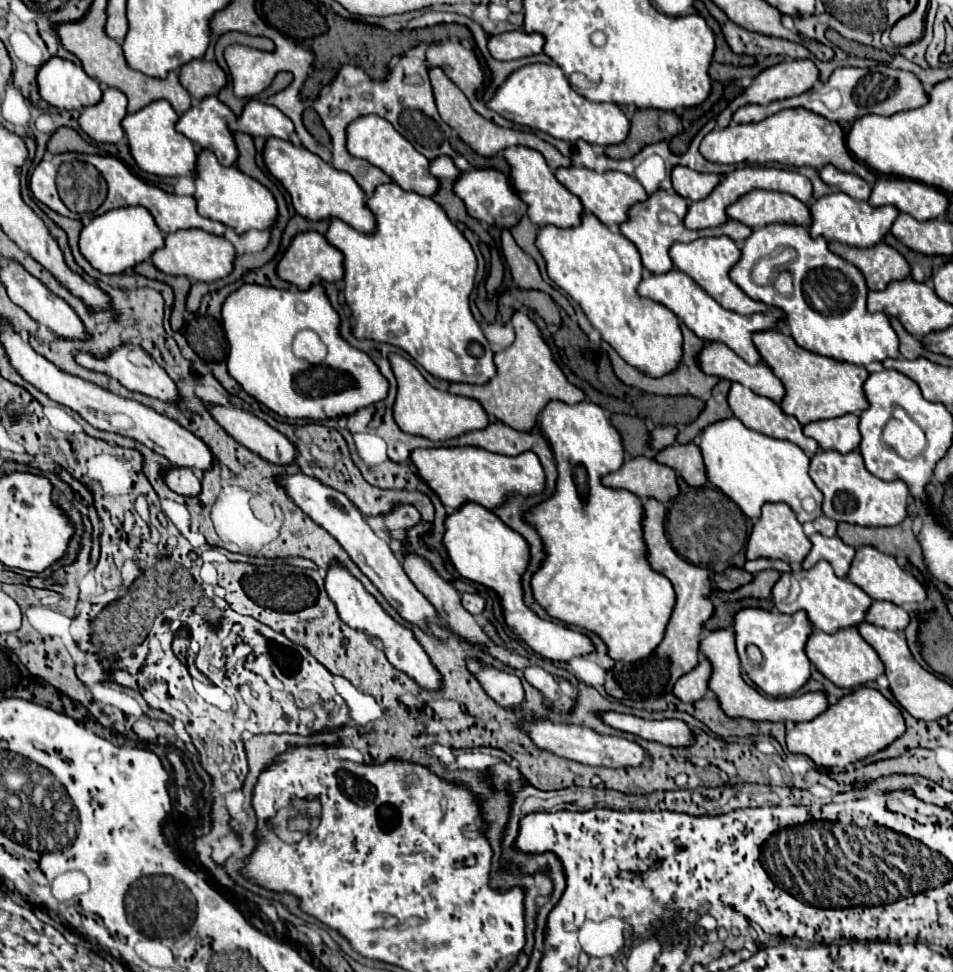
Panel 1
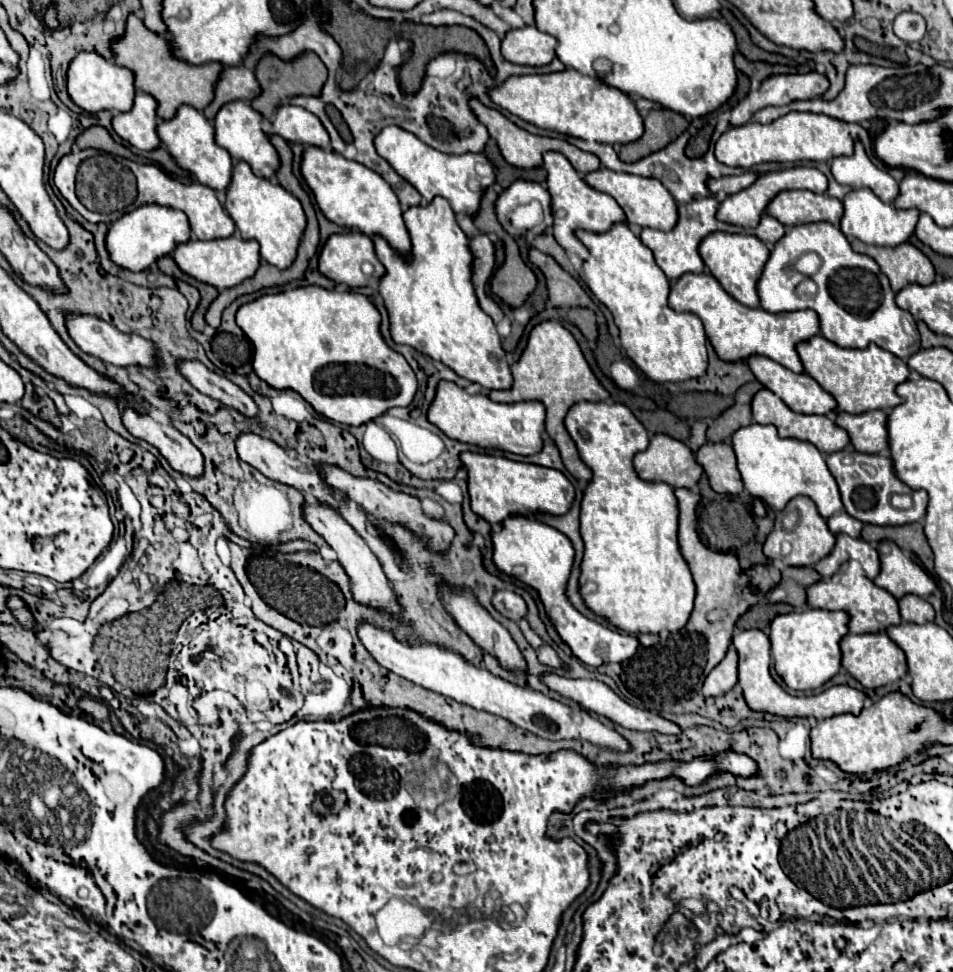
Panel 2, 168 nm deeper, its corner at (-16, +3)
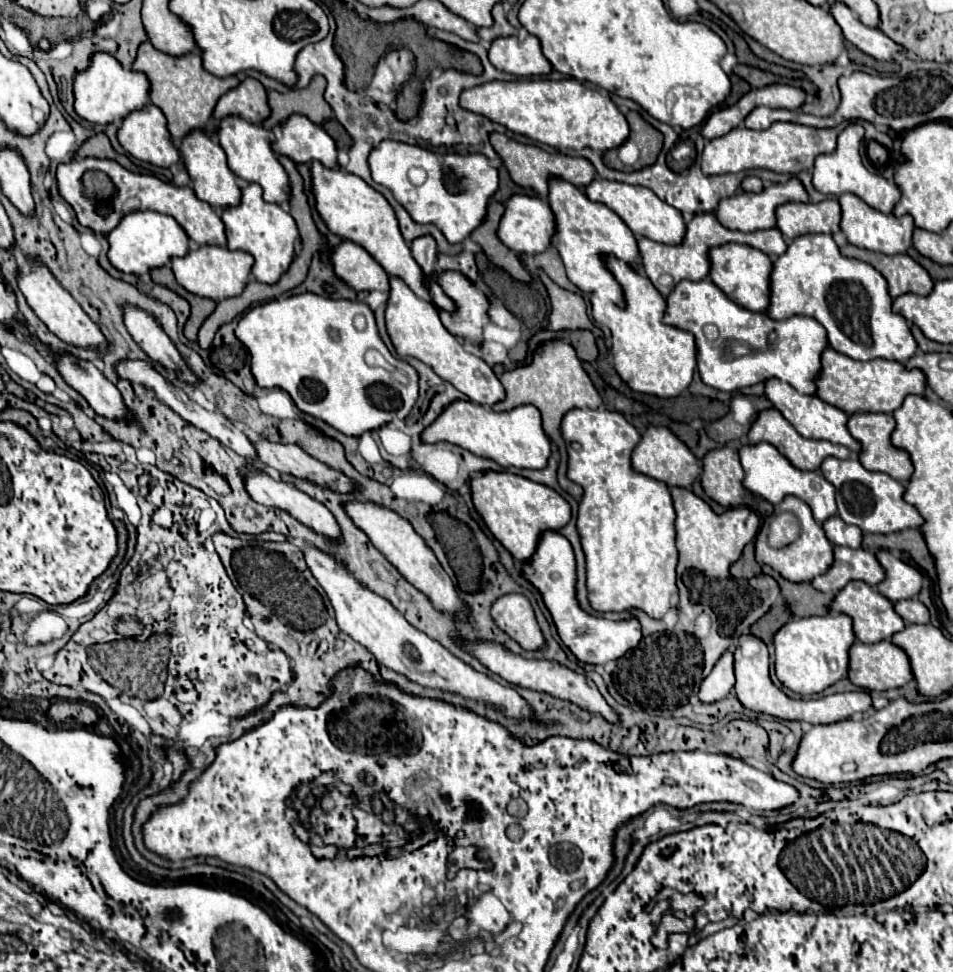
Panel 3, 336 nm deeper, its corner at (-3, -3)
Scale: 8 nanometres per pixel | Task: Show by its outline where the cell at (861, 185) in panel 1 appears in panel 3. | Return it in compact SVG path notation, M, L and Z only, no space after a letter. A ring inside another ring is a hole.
M849 124L837 138L837 148L831 154L821 154L815 158L815 168L813 168L813 186L823 192L823 194L833 194L833 196L841 196L845 192L851 192L855 196L859 196L863 202L867 202L871 208L883 212L883 214L891 214L893 206L899 200L899 188L885 180L881 174L871 172L863 166L861 162L861 154L859 154L859 144L863 140L863 126L859 124Z

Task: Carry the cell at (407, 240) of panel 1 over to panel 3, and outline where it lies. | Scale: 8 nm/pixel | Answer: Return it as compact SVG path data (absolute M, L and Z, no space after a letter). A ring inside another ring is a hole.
M423 234L411 240L409 244L413 258L417 260L417 264L423 270L423 276L429 280L429 294L431 300L421 300L417 298L409 286L395 276L389 276L389 300L387 300L387 310L385 310L385 322L387 322L387 332L389 338L395 346L395 352L399 356L413 356L417 360L421 360L423 364L431 366L433 372L451 382L459 392L463 392L471 402L477 404L487 404L493 406L495 402L501 402L505 398L505 390L499 382L499 378L495 376L495 372L485 364L485 360L477 358L475 354L467 352L463 348L463 344L459 342L457 336L453 336L439 318L439 310L447 310L447 312L455 312L457 306L455 302L443 292L443 288L435 282L435 264L437 264L437 242L431 234Z

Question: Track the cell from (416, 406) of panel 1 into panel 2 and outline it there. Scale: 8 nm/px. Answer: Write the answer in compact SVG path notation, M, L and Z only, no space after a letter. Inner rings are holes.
M442 380L438 394L428 410L428 420L436 424L448 438L474 444L480 448L496 448L518 456L538 454L544 446L544 416L546 408L538 400L518 404L498 404L484 394L468 394L454 382Z

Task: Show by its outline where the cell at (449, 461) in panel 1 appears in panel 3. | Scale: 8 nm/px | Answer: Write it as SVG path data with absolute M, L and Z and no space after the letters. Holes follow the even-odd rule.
M487 470L481 476L473 478L471 498L483 524L519 562L525 562L533 556L541 532L559 530L571 518L571 506L553 488L511 472Z

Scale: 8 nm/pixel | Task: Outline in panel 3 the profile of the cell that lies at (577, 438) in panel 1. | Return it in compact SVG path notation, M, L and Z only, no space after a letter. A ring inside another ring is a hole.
M575 408L563 416L561 436L583 446L581 452L569 448L567 476L585 490L577 530L587 562L591 608L597 612L637 608L661 620L679 592L675 584L675 510L663 482L631 470L631 450L639 442L639 432L619 412Z

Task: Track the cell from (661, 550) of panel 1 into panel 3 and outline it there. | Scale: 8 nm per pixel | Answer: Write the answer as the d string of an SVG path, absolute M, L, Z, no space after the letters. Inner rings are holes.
M671 488L671 498L677 512L675 530L679 550L679 618L675 624L675 634L693 634L693 618L699 612L715 614L711 636L707 640L695 640L699 642L699 650L703 650L703 674L709 674L719 656L733 646L737 638L747 632L749 626L757 622L779 598L779 586L765 574L751 580L737 580L730 574L729 566L739 559L744 547L759 532L759 516L753 510L739 506L723 512L723 516L717 516L707 502L685 488Z

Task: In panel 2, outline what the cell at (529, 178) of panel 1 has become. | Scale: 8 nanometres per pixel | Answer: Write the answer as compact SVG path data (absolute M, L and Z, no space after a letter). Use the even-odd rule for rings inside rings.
M546 152L544 154L544 170L548 172L546 184L548 184L548 192L552 196L552 214L554 214L552 234L564 250L576 254L582 262L586 262L590 258L590 252L576 238L576 230L588 230L588 232L596 232L596 234L608 232L614 224L620 224L620 222L626 224L626 214L610 194L598 192L592 186L588 186L562 154Z

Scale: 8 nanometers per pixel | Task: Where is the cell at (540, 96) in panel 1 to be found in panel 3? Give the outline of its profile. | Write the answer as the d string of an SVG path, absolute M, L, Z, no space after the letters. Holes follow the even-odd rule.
M515 80L515 82L487 82L465 90L461 94L463 108L483 114L493 122L503 124L511 132L523 134L541 144L555 148L591 148L591 150L611 150L621 146L629 136L629 126L625 116L613 104L613 100L585 84L567 80Z

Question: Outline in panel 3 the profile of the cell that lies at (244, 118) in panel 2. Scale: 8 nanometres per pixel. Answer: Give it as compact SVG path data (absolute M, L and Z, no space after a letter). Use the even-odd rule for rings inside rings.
M225 116L217 124L217 140L219 140L223 152L227 154L227 164L231 168L231 172L235 172L239 178L243 178L247 182L257 182L263 188L263 198L267 202L281 204L281 202L289 200L289 178L287 178L287 172L283 170L283 166L279 164L277 156L271 150L273 138L275 138L273 132L265 130L259 124L247 122L241 116Z

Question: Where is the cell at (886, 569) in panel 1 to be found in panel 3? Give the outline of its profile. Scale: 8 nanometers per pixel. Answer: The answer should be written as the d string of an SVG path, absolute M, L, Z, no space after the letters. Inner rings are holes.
M879 550L875 556L885 570L885 580L877 584L877 590L887 600L895 604L899 600L909 600L919 594L923 576L915 566L901 562L899 558L891 556L887 550Z

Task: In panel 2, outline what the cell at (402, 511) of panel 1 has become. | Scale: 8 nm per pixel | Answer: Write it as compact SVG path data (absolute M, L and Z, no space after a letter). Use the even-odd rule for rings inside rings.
M318 464L318 472L320 472L322 480L324 480L330 488L346 494L352 502L356 502L358 506L362 506L368 514L376 516L378 520L392 522L392 524L404 524L406 528L414 530L418 536L426 536L426 538L428 538L428 546L430 546L432 550L446 550L446 548L450 546L450 542L452 542L452 538L454 538L454 530L452 530L446 522L434 520L434 518L426 516L424 510L422 510L422 506L420 506L420 500L418 500L418 498L408 496L408 494L404 494L404 492L394 492L394 490L390 490L386 484L382 484L382 482L378 482L378 480L372 480L372 478L352 476L350 472L344 472L342 468L336 468L336 466L330 466L330 464Z

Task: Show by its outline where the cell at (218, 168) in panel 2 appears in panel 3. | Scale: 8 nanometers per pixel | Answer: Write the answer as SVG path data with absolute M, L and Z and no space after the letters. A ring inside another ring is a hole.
M191 130L181 142L179 142L179 152L183 154L183 162L187 168L187 174L193 182L193 190L197 194L197 198L209 202L215 208L225 208L225 206L237 206L239 198L241 198L241 190L237 186L235 174L229 170L227 160L225 160L225 152L223 148L209 138L207 134L203 134L201 130Z

